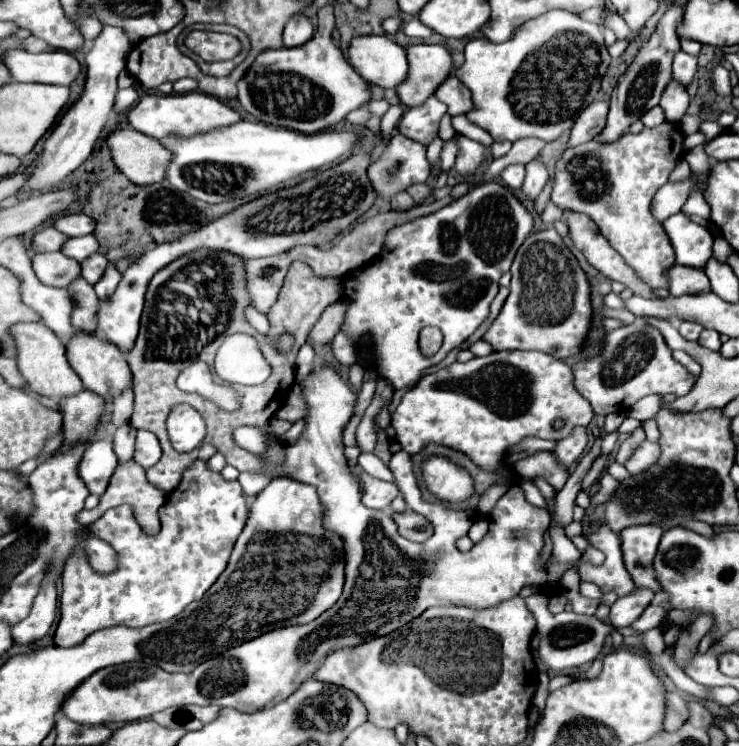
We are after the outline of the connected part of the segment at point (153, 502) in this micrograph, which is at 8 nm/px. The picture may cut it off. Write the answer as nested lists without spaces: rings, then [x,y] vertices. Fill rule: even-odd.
[[[130,460],[130,462],[126,462],[126,464],[118,464],[118,468],[116,468],[116,472],[114,472],[114,476],[112,476],[112,480],[110,480],[110,484],[108,484],[104,496],[100,498],[100,504],[98,504],[94,510],[80,510],[80,514],[78,514],[76,518],[78,518],[78,522],[80,522],[82,526],[88,526],[88,524],[96,522],[96,520],[98,520],[106,510],[110,510],[112,506],[130,504],[130,506],[134,508],[136,520],[140,522],[140,526],[144,528],[144,532],[148,532],[148,534],[156,534],[156,532],[160,530],[160,522],[158,522],[156,512],[158,512],[160,504],[164,504],[164,500],[166,500],[164,490],[162,490],[162,500],[160,500],[160,488],[152,486],[150,482],[146,482],[144,468]]]

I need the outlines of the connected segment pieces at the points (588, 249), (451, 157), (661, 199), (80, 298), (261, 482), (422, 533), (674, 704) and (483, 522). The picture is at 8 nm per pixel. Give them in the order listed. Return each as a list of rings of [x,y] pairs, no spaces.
[[[564,210],[564,218],[566,218],[574,246],[586,256],[586,260],[596,270],[600,270],[610,280],[622,282],[626,288],[630,288],[638,296],[654,298],[650,292],[650,286],[646,286],[644,282],[640,282],[636,278],[632,268],[628,268],[624,264],[624,260],[620,258],[620,254],[616,254],[616,250],[612,250],[612,246],[608,246],[608,240],[600,234],[600,230],[596,230],[594,222],[586,214],[576,214],[576,212]]]
[[[444,142],[444,148],[442,148],[440,158],[442,158],[442,164],[450,164],[450,168],[446,168],[446,172],[452,170],[456,156],[458,156],[458,146],[454,142]]]
[[[684,180],[684,182],[668,182],[666,186],[662,186],[654,200],[652,200],[652,214],[658,222],[664,222],[666,218],[670,218],[672,214],[680,212],[686,198],[688,198],[688,192],[692,188],[692,180]]]
[[[76,278],[72,286],[68,286],[72,298],[76,298],[76,306],[72,308],[72,326],[82,332],[96,330],[96,310],[98,310],[98,296],[92,284],[84,282],[84,278]]]
[[[246,472],[246,474],[240,474],[238,482],[240,482],[244,494],[248,494],[248,496],[256,496],[256,494],[258,494],[258,492],[260,492],[260,490],[270,482],[270,480],[268,480],[268,476]]]
[[[408,510],[408,512],[404,512],[404,514],[394,514],[392,518],[394,518],[396,524],[398,524],[398,532],[400,532],[404,538],[412,540],[412,542],[426,542],[426,540],[432,536],[432,526],[430,526],[430,522],[428,522],[424,516],[412,512],[412,510]]]
[[[666,694],[666,712],[664,712],[664,730],[676,730],[688,718],[686,700],[678,694]]]
[[[480,518],[480,520],[476,520],[476,522],[472,524],[468,536],[470,536],[470,540],[476,544],[476,542],[480,542],[480,538],[484,538],[486,532],[488,532],[488,520],[486,520],[486,518]]]

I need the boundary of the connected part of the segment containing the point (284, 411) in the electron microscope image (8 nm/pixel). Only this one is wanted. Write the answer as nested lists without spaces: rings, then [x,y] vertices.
[[[298,388],[290,390],[290,396],[288,396],[286,404],[276,412],[276,416],[282,418],[282,420],[288,420],[290,424],[294,424],[300,418],[304,418],[304,404],[300,400],[300,390]]]

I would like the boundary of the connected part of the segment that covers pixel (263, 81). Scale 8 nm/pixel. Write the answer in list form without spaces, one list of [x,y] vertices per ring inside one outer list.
[[[324,6],[318,14],[320,24],[312,40],[298,48],[262,52],[238,82],[238,100],[256,120],[302,134],[316,134],[340,124],[346,114],[372,100],[370,84],[354,72],[354,68],[344,60],[342,50],[332,42],[334,8]]]

